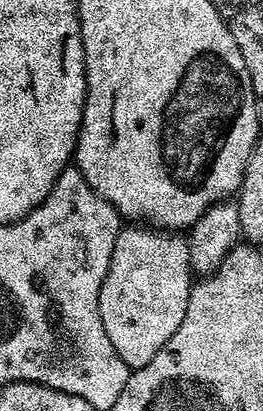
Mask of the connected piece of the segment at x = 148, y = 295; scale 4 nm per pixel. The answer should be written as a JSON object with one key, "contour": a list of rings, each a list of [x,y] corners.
{"contour":[[[151,226],[121,227],[114,242],[110,270],[106,270],[106,278],[98,294],[98,314],[102,318],[102,327],[106,329],[106,338],[110,338],[114,350],[118,350],[118,358],[126,362],[129,370],[146,366],[146,362],[150,362],[150,358],[154,358],[154,354],[158,354],[166,342],[170,342],[170,334],[182,326],[193,283],[194,273],[188,264],[188,242],[183,235]]]}

